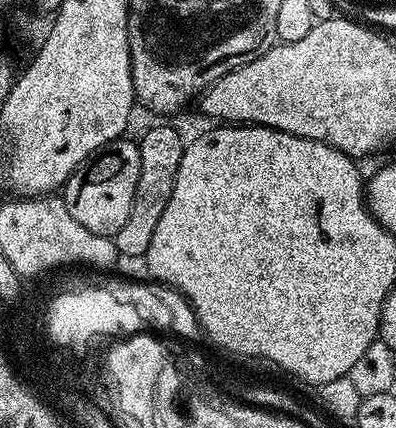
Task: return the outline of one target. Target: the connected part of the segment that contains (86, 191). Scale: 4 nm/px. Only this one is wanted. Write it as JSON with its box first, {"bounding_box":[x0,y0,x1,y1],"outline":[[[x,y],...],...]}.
{"bounding_box":[63,137,139,237],"outline":[[[129,137],[112,139],[86,159],[63,188],[63,198],[71,217],[79,225],[91,229],[91,233],[110,237],[123,229],[127,217],[131,217],[131,205],[135,205],[135,185],[139,185],[139,146]]]}

